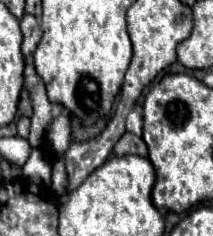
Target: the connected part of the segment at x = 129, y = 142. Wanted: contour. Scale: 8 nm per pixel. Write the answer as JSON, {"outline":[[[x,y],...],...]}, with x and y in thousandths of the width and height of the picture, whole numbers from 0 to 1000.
{"outline":[[[592,559],[592,568],[545,602],[545,619],[535,619],[535,653],[545,653],[545,661],[592,661],[592,653],[685,661],[685,627],[676,627],[667,602],[648,610],[648,593],[629,585],[629,568]]]}

